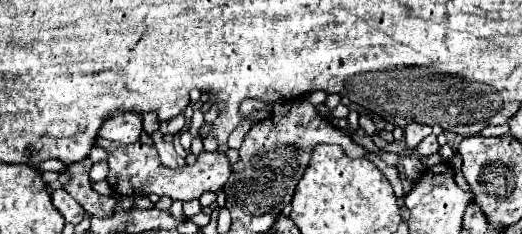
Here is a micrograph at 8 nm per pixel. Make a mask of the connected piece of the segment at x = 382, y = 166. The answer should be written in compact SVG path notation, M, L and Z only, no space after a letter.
M367 152L364 158L372 161L384 173L384 175L388 177L397 200L403 200L405 197L405 192L402 185L402 178L401 175L399 175L398 169L396 167L388 166L384 161L381 160L379 155L372 152Z

